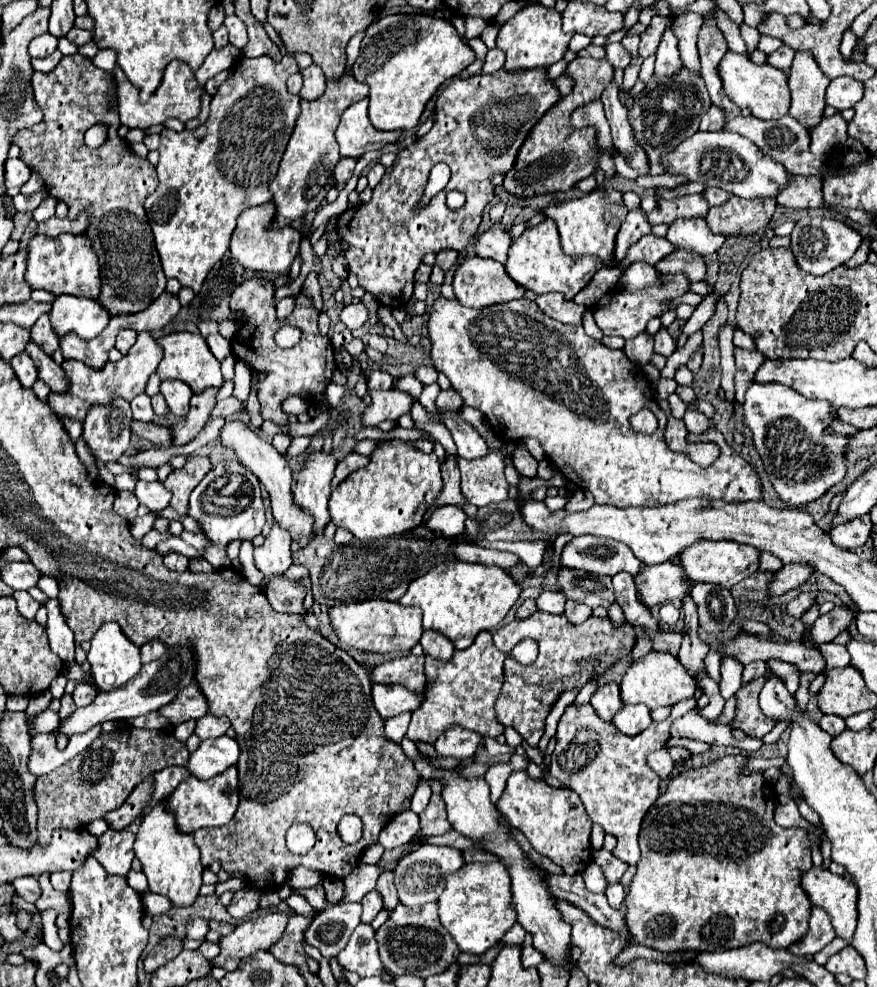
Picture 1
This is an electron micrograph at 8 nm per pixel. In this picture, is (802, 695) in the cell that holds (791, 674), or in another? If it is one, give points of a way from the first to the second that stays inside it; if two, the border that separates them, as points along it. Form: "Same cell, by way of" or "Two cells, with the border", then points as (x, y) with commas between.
Two cells, with the border (794, 694), (800, 686), (800, 677), (803, 675)

